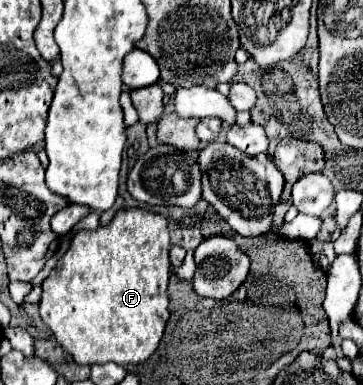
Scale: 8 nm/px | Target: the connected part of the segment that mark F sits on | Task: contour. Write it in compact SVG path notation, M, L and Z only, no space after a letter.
M121 208L107 226L73 236L69 250L43 282L39 314L77 364L117 362L127 366L143 362L155 352L169 319L169 248L167 216L143 208Z

